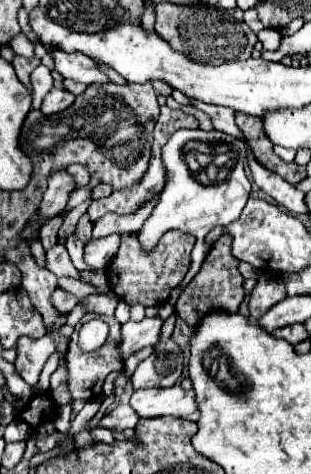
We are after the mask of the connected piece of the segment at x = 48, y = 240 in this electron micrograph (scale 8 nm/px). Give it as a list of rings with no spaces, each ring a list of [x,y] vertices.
[[[56,216],[56,218],[52,218],[48,224],[44,224],[40,228],[40,242],[42,242],[42,246],[46,250],[56,244],[56,240],[58,240],[58,228],[62,226],[62,220],[64,220],[62,216]]]

